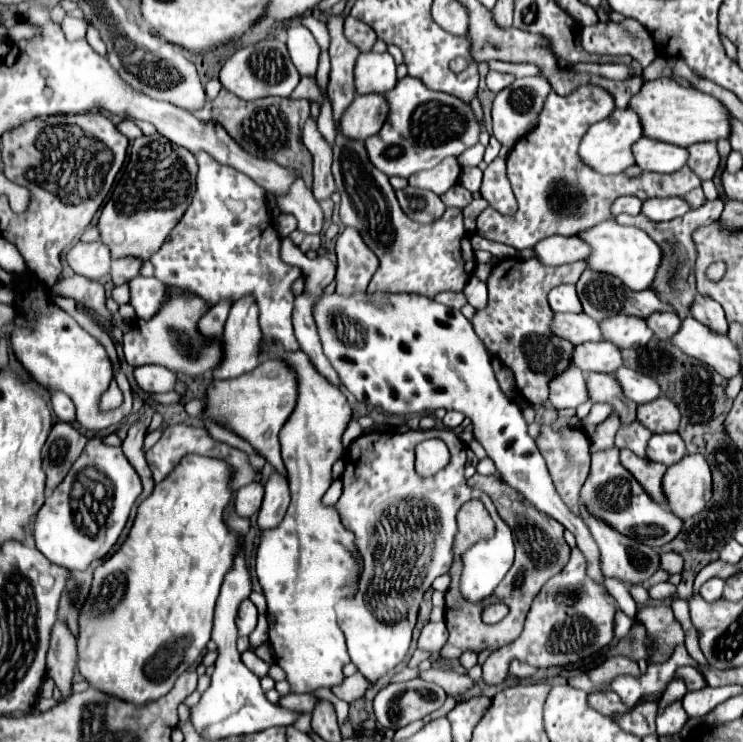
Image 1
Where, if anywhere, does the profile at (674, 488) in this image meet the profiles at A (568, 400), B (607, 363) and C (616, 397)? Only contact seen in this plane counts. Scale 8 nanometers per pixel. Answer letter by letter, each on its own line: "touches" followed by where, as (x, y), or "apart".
A: apart
B: apart
C: apart

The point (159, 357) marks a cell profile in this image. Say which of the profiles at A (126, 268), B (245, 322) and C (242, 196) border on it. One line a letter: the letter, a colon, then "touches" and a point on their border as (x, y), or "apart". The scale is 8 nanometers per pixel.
A: apart
B: touches (222, 356)
C: touches (191, 293)

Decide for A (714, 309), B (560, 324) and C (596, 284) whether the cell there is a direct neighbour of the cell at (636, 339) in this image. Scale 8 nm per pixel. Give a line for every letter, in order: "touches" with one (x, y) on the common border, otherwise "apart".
A: apart
B: touches (600, 330)
C: touches (624, 314)

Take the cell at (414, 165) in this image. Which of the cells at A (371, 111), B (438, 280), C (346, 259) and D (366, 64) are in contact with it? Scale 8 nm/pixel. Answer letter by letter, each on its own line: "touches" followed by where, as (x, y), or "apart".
A: touches (384, 121)
B: touches (371, 161)
C: apart
D: touches (392, 87)

